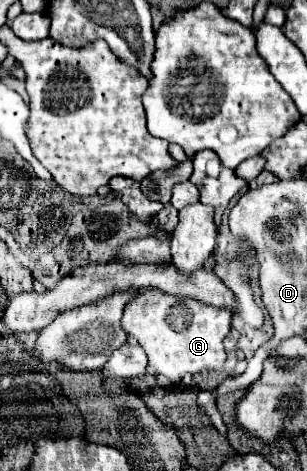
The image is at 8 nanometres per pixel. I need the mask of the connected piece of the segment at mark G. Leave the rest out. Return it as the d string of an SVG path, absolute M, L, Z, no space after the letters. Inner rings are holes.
M146 289L126 305L122 327L144 347L148 355L148 373L154 373L170 383L188 381L192 373L204 369L220 369L226 361L222 339L230 331L234 311L202 305L202 301L180 303L176 297L162 295L158 289Z

